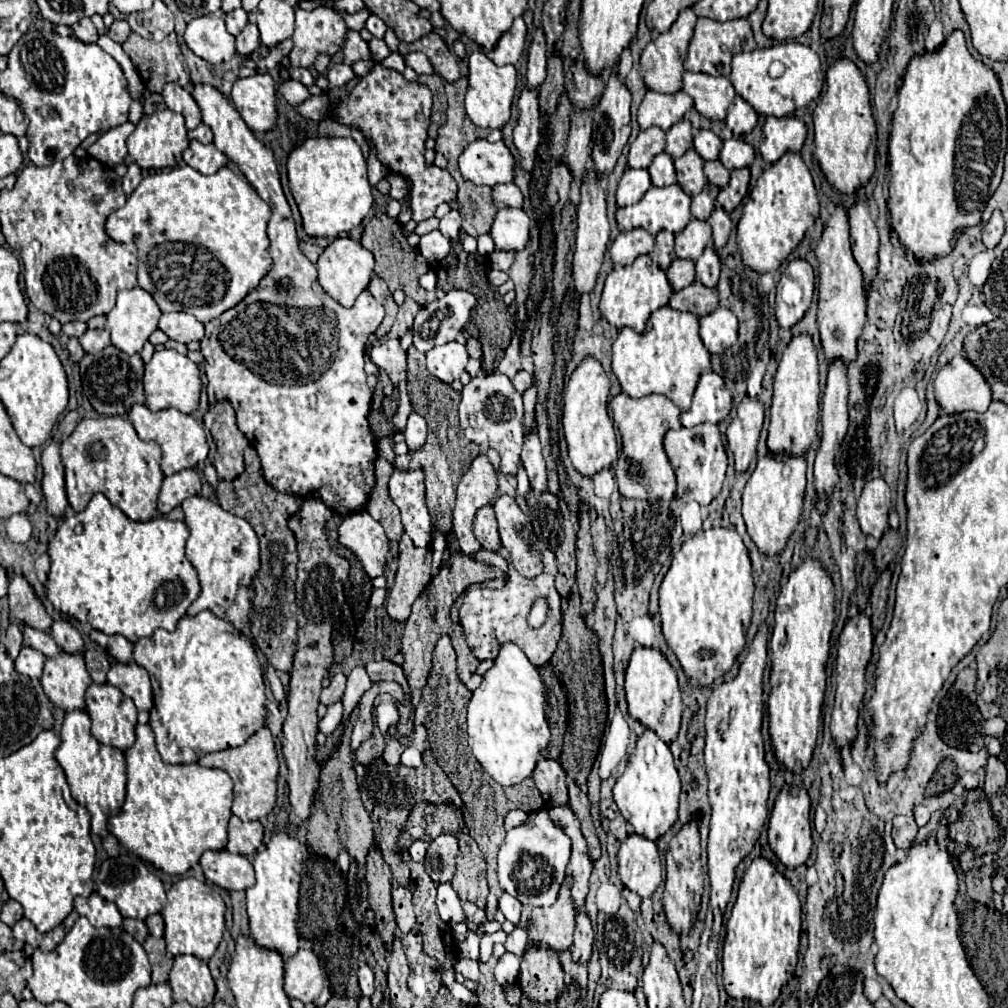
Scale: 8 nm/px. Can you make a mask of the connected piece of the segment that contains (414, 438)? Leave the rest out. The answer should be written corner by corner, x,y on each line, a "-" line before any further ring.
411,411
407,419
407,429
405,429
405,441
409,445
409,451
421,449
425,445
425,439
427,439
427,423
419,413

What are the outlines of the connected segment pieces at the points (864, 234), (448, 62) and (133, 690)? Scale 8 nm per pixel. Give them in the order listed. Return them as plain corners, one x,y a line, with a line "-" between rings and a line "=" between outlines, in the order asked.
865,199
855,203
849,211
851,223
851,249
857,265
861,267
865,289
869,289
873,277
877,275
877,251
879,251
879,235
877,227
869,217
869,205
=
431,31
429,35
421,37
415,43
401,43
399,45
399,53
407,53
407,51
421,51
421,53
425,53
429,57
435,73
441,75
449,83
453,83
453,81
457,81
461,77
457,57
449,51
445,41
435,31
=
115,663
111,671
107,673
107,683
117,687
123,695
131,697
135,701
135,707
139,711
151,711
153,707
153,689
149,675
143,667
137,663

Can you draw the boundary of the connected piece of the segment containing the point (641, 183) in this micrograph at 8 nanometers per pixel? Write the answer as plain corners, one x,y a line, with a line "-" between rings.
627,169
617,187
617,205
635,205
651,189
651,177
645,169

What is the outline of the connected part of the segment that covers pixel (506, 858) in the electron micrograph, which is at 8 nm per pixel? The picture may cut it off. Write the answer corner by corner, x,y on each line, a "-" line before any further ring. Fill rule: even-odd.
545,809
535,811
529,815
527,823
521,827
515,827
507,831
507,837
499,849
499,883
503,891
517,897
525,905
539,905
549,907
553,901
557,901
559,887
565,879
565,867
571,857
571,841
563,833
561,827
557,827

